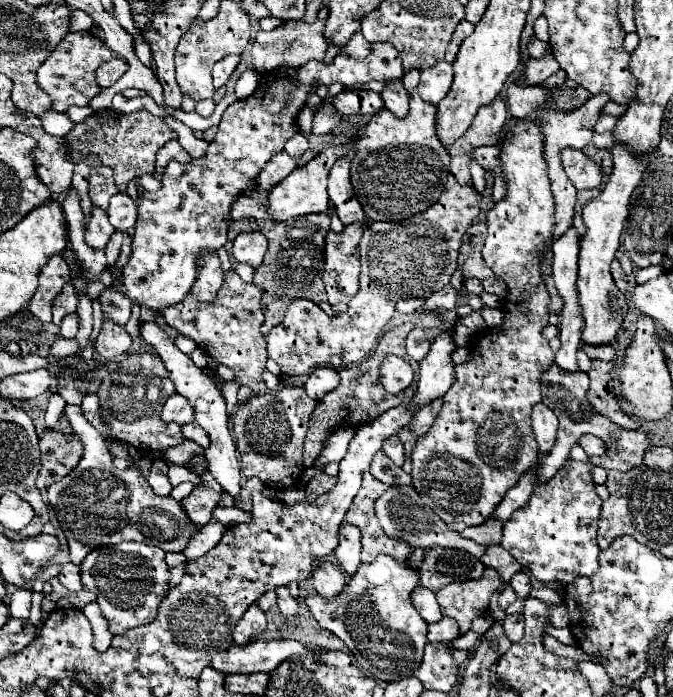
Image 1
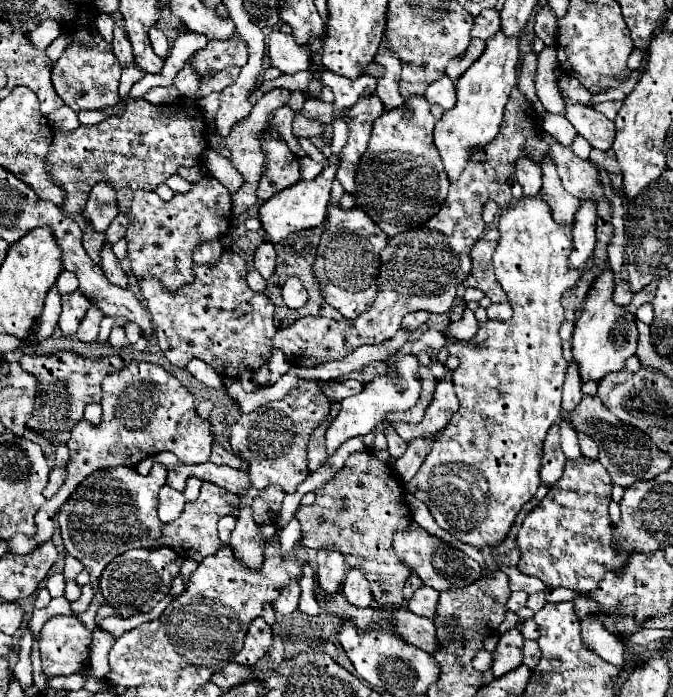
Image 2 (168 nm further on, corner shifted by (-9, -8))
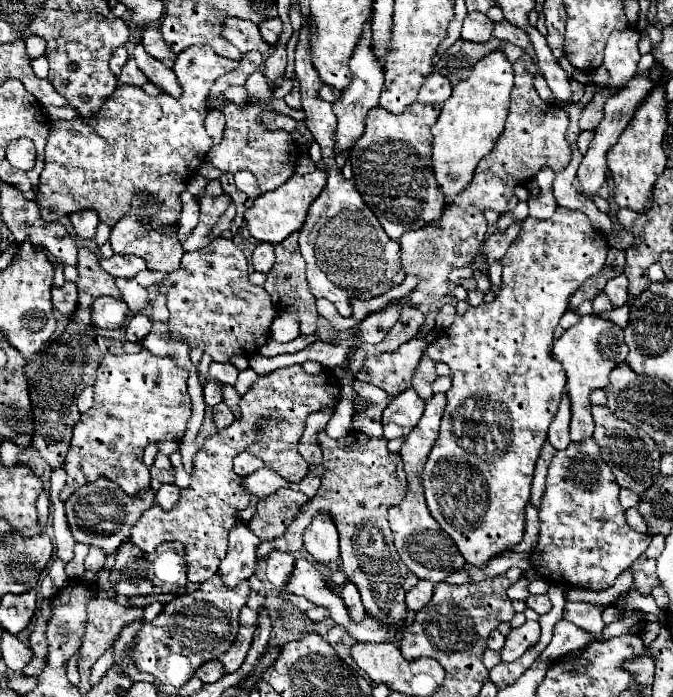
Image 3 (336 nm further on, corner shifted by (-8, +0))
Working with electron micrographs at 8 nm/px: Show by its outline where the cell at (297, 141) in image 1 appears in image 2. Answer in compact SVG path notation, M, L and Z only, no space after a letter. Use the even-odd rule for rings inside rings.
M309 156L299 158L299 166L301 166L301 178L303 178L303 180L313 180L313 178L323 170L323 164L311 160Z

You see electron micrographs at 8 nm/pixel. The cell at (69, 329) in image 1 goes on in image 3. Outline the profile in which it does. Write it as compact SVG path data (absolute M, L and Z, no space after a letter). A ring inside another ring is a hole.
M100 296L92 306L92 324L96 328L122 328L128 314L124 300Z

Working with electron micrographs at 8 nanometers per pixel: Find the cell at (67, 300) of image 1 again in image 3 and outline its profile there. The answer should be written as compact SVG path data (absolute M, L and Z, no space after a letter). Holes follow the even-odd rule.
M64 282L64 286L52 288L52 304L64 316L72 316L72 312L76 310L76 302L78 302L78 294L72 282Z

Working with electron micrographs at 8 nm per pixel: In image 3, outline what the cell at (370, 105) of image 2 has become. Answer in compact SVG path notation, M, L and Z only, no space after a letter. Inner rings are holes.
M370 22L364 24L364 32L362 32L362 40L356 44L354 54L350 56L348 68L352 72L352 82L348 84L348 88L342 90L342 96L334 100L332 108L334 114L338 118L338 130L336 130L336 150L350 150L352 142L356 138L362 136L364 132L364 120L366 120L366 112L374 106L378 106L378 98L380 98L380 90L384 86L384 72L382 72L382 64L378 62L376 54L372 52L372 28Z

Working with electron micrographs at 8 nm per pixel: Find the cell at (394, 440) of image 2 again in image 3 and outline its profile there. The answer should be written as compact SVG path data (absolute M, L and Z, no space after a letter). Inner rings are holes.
M408 388L394 396L382 414L384 436L388 440L408 436L408 432L418 424L424 412L424 400L416 394L414 388Z

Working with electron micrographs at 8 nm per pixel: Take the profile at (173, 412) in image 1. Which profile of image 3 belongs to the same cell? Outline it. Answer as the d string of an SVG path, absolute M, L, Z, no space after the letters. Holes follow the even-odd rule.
M208 382L204 386L204 400L206 400L206 406L216 406L222 402L222 384L218 382Z

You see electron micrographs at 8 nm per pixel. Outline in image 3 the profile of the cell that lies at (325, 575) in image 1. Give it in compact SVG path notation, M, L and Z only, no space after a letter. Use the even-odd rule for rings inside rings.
M318 512L312 524L304 532L304 548L318 560L318 562L332 562L340 558L338 548L338 532L332 524L332 516L326 512Z

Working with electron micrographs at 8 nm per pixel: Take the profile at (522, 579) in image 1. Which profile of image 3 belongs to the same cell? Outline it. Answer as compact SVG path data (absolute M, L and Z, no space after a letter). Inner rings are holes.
M542 594L542 596L528 596L526 604L528 604L532 610L536 610L538 614L546 614L546 612L550 612L550 608L552 608L552 602L550 602L548 594Z

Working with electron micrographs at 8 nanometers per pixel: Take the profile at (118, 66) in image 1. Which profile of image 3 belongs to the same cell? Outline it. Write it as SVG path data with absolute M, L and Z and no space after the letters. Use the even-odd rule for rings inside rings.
M130 58L120 74L120 84L132 84L132 86L144 86L148 82L148 78L140 72L140 68L136 66L136 62Z

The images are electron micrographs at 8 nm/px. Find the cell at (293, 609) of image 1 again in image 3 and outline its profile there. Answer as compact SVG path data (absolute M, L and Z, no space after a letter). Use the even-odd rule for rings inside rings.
M272 550L266 558L266 578L270 584L274 584L280 590L284 590L292 574L292 568L294 568L294 556L288 552Z

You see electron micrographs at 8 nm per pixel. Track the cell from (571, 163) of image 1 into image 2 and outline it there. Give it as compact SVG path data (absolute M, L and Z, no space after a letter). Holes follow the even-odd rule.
M515 88L505 106L503 124L499 128L497 138L491 140L489 146L473 152L459 180L451 184L441 210L421 228L391 236L387 246L381 250L377 298L371 308L353 320L339 322L321 316L305 316L289 328L277 330L277 334L273 336L273 348L281 350L293 366L315 368L329 360L343 360L363 344L379 344L395 336L395 332L401 328L403 314L415 310L429 310L439 314L449 312L455 302L455 288L471 272L469 248L477 242L477 238L483 236L485 230L481 210L490 199L502 204L503 209L511 206L513 196L507 186L507 178L513 176L515 160L527 154L531 154L535 160L541 160L545 154L551 154L557 164L563 188L579 200L597 202L605 196L605 186L601 182L599 168L593 162L575 156L553 136L541 132L539 116L533 114L525 96Z

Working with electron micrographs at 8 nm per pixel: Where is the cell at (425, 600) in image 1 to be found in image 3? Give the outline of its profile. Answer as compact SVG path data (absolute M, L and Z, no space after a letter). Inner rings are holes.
M420 580L408 594L406 594L406 606L408 610L418 612L420 608L424 608L428 604L428 600L432 598L434 592L434 584L428 580Z

